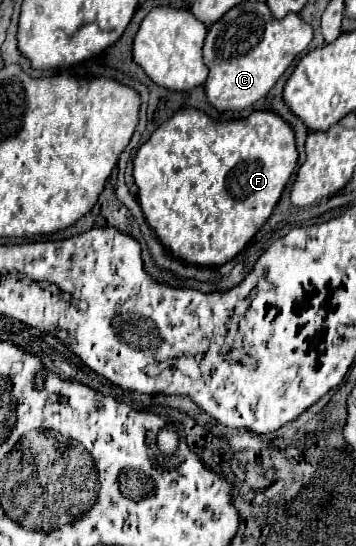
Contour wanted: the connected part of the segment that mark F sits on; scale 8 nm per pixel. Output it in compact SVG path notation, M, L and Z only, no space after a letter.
M179 109L157 127L135 155L133 177L137 201L159 241L175 257L201 267L223 265L231 261L269 219L297 165L297 157L293 129L273 111L255 111L247 119L221 123L199 109Z

